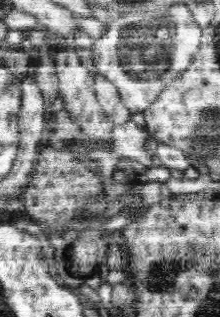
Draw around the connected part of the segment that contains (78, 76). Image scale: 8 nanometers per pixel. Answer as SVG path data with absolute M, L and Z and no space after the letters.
M74 48L61 50L54 58L56 63L56 73L59 78L59 98L65 104L64 109L69 112L69 118L73 124L77 124L85 136L89 136L95 142L112 142L111 134L114 127L103 112L101 105L94 91L95 75L89 71L85 64L81 64L81 59L75 53Z

